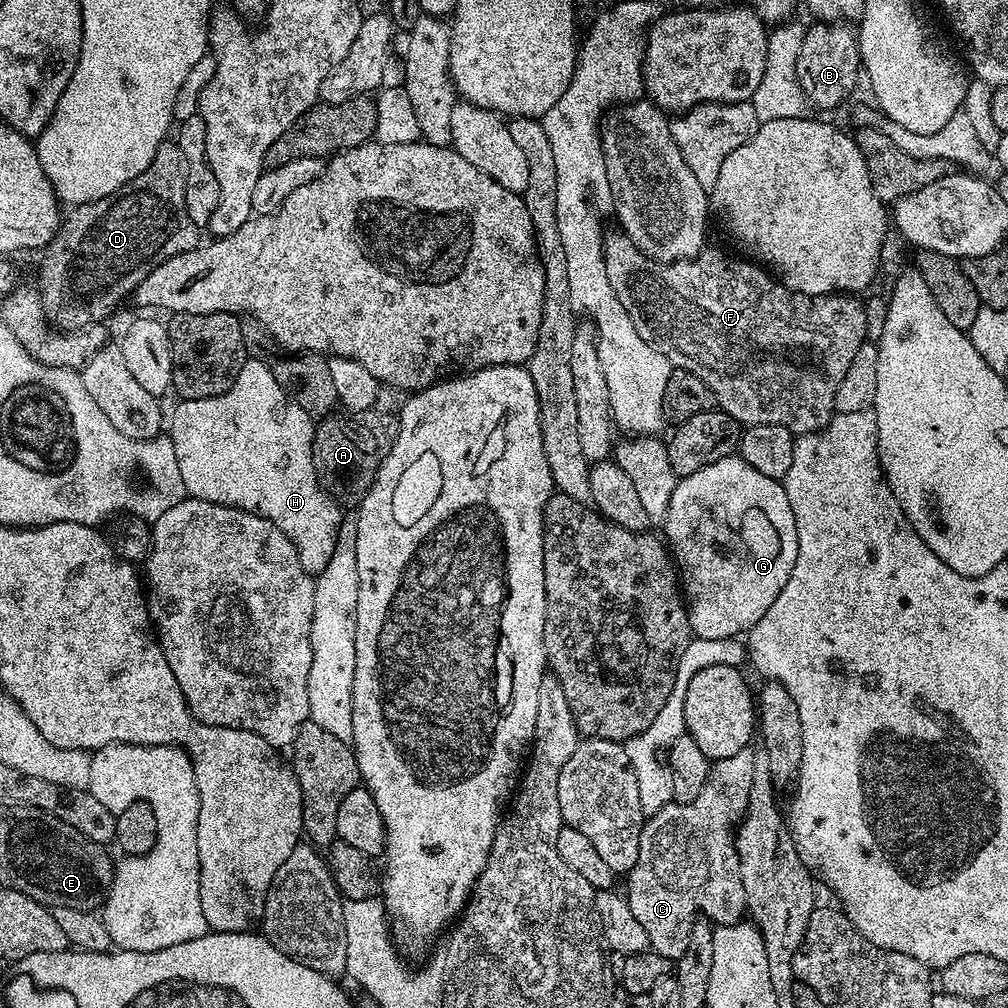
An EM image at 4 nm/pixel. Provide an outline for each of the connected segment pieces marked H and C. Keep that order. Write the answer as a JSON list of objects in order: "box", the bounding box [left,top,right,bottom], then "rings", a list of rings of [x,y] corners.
[{"box":[166,358,342,574],"rings":[[[251,358],[245,359],[234,386],[230,386],[228,392],[223,392],[220,396],[206,398],[205,400],[180,400],[177,405],[177,408],[172,412],[172,425],[169,428],[167,425],[166,432],[167,435],[172,437],[174,442],[174,454],[178,457],[178,467],[182,474],[182,482],[186,482],[188,496],[194,500],[205,500],[206,502],[221,504],[222,506],[241,508],[250,514],[258,514],[262,518],[274,522],[274,526],[278,526],[278,530],[282,530],[282,534],[286,534],[286,538],[290,538],[293,544],[295,544],[298,558],[307,572],[318,574],[322,570],[326,570],[326,562],[330,562],[330,557],[334,554],[342,512],[325,495],[320,487],[320,481],[316,479],[316,467],[312,457],[312,439],[316,433],[313,417],[309,416],[306,410],[302,410],[302,406],[298,406],[294,401],[288,399],[288,396],[282,390],[282,386],[278,386],[274,374],[270,374],[270,370],[265,364]]]},{"box":[626,747,756,962],"rings":[[[746,747],[738,750],[734,758],[715,761],[709,767],[708,781],[694,802],[673,802],[658,810],[658,814],[645,819],[638,846],[638,862],[634,862],[632,869],[626,873],[626,899],[630,910],[634,910],[634,918],[638,918],[638,923],[646,930],[649,949],[662,954],[662,958],[675,962],[682,958],[682,954],[686,954],[686,942],[690,942],[692,926],[698,914],[703,914],[716,926],[741,923],[745,915],[746,905],[734,833],[747,810],[751,782],[754,781],[755,756],[756,752]]]}]

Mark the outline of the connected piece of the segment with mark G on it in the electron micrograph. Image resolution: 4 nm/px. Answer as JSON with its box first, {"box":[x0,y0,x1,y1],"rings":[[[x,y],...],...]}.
{"box":[662,454,798,639],"rings":[[[736,454],[722,458],[718,462],[710,462],[710,466],[702,466],[702,470],[694,470],[694,474],[677,479],[676,489],[670,498],[668,514],[664,516],[662,532],[666,537],[667,547],[674,550],[674,563],[682,577],[682,595],[689,611],[688,621],[692,627],[693,637],[702,639],[730,639],[751,632],[756,627],[758,618],[762,618],[762,614],[770,610],[774,598],[782,594],[782,586],[786,586],[786,578],[790,578],[790,570],[794,570],[794,562],[798,558],[798,530],[794,522],[794,510],[790,510],[790,498],[786,498],[783,483],[774,478],[766,478],[766,474],[758,474],[754,466],[750,466]]]}

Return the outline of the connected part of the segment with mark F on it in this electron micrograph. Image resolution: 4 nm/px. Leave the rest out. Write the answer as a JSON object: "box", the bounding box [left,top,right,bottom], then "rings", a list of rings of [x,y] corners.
{"box":[604,230,866,437],"rings":[[[623,230],[609,231],[604,237],[604,265],[606,276],[614,286],[616,296],[626,306],[626,314],[630,314],[630,322],[634,322],[634,330],[642,334],[647,344],[654,344],[656,349],[665,356],[673,369],[681,368],[687,372],[698,374],[710,390],[714,390],[714,398],[719,411],[730,414],[741,424],[773,424],[786,426],[797,437],[827,428],[836,412],[836,391],[842,386],[842,378],[846,378],[846,370],[850,370],[850,362],[854,362],[854,354],[858,354],[858,346],[866,342],[866,314],[863,303],[852,294],[829,294],[826,296],[810,296],[805,292],[794,292],[787,285],[773,278],[763,267],[749,259],[739,260],[736,256],[727,256],[720,248],[705,247],[704,251],[690,260],[675,260],[673,264],[662,264],[660,261],[642,254],[634,242]]]}

